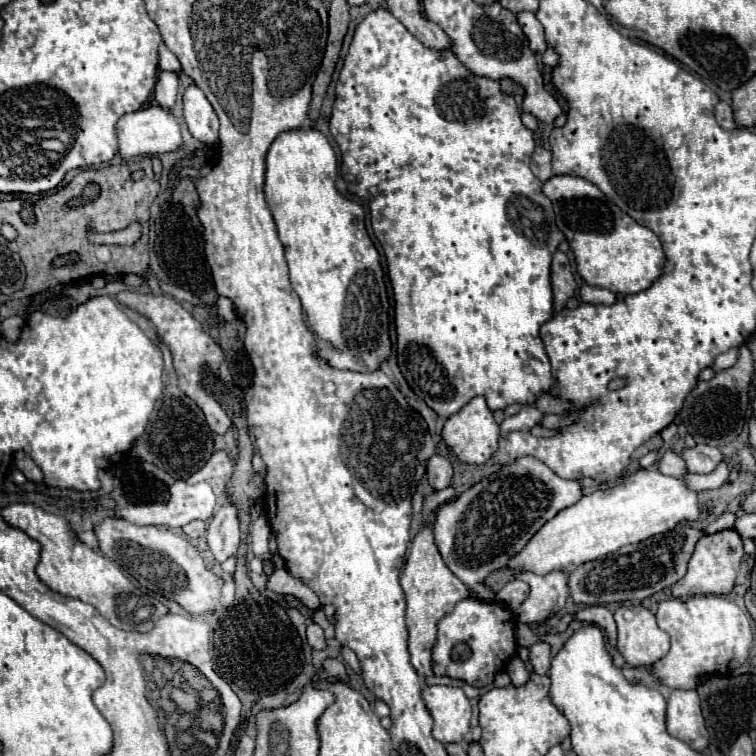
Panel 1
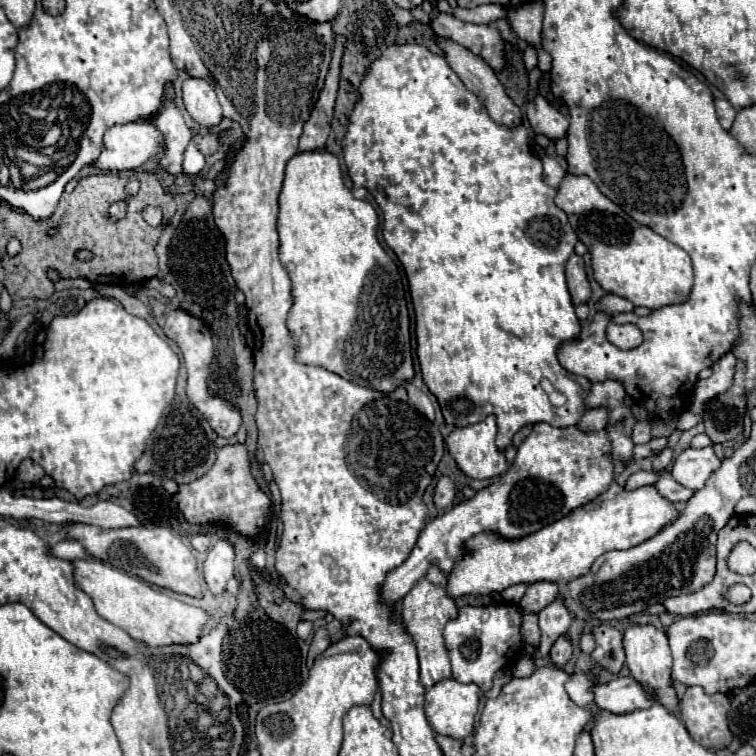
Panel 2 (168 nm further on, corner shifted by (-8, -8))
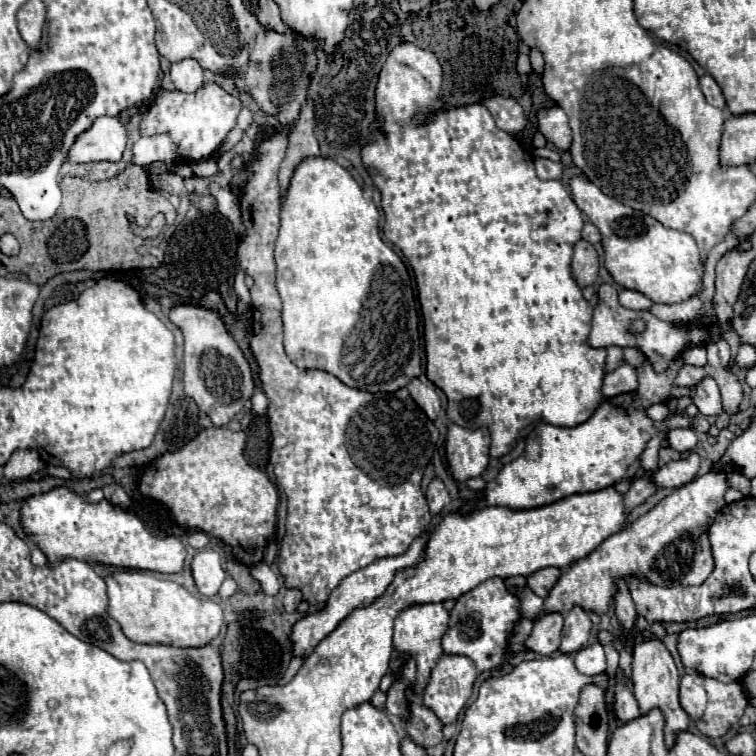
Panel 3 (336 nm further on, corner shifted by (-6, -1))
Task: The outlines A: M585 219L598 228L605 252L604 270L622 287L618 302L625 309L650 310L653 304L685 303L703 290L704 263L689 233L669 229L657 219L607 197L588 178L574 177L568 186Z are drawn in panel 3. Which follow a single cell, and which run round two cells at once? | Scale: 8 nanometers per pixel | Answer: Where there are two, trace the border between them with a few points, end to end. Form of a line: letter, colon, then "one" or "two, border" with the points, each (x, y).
A: two, border (622, 288), (637, 290), (653, 303)

